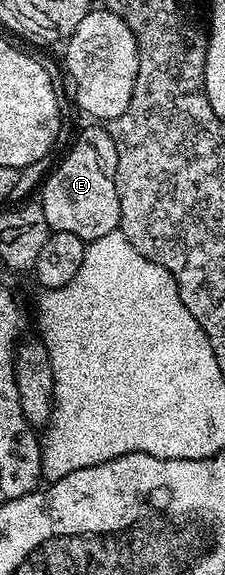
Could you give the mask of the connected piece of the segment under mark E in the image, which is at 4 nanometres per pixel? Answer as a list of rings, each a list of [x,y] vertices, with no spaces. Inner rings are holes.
[[[91,125],[83,132],[74,136],[69,150],[64,154],[60,163],[54,164],[53,170],[43,180],[41,192],[41,206],[45,213],[45,221],[52,231],[64,231],[74,233],[85,241],[105,237],[105,233],[113,233],[119,230],[119,198],[117,197],[117,185],[115,184],[115,170],[117,169],[117,149],[113,145],[113,137],[110,130],[103,125]]]

